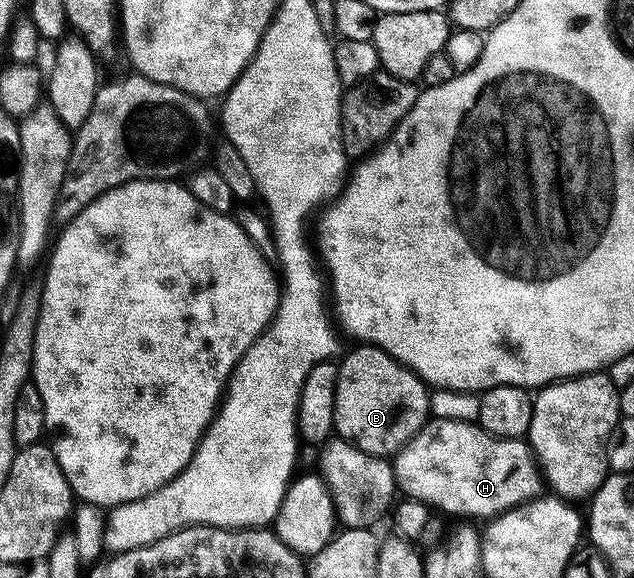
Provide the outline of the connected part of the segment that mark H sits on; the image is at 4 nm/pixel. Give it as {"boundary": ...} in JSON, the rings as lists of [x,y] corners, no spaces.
{"boundary":[[[436,416],[428,420],[414,439],[391,458],[397,490],[405,498],[460,517],[456,519],[499,517],[541,496],[540,464],[527,440],[495,437],[478,423],[469,421]]]}

